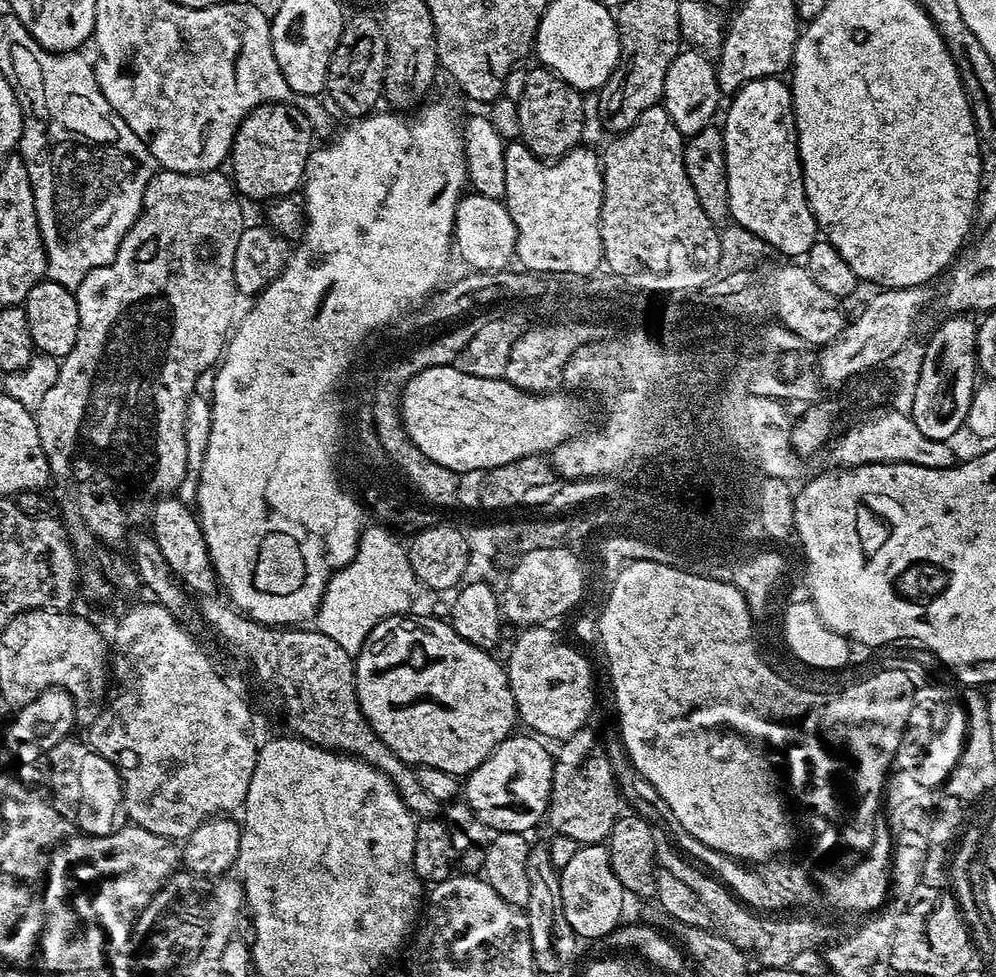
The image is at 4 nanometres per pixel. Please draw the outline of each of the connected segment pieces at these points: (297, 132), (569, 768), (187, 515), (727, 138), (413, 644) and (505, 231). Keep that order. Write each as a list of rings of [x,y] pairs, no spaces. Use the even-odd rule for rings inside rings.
[[[295,103],[258,106],[238,126],[230,155],[230,179],[239,195],[269,202],[295,193],[303,185],[309,171],[308,155],[312,152],[314,133],[306,114]]]
[[[591,727],[580,728],[555,749],[552,765],[552,798],[548,802],[547,823],[552,823],[552,832],[574,838],[579,844],[604,844],[612,832],[614,822],[621,815],[620,800],[612,793],[614,777],[611,766],[599,755],[600,742]]]
[[[169,494],[163,497],[151,509],[150,535],[156,539],[162,558],[166,558],[170,570],[185,588],[193,593],[208,592],[204,594],[212,594],[215,593],[212,591],[217,591],[218,588],[216,571],[212,568],[212,559],[204,541],[204,532],[200,528],[197,513],[193,509],[191,512],[190,509],[192,508],[187,503],[175,495]]]
[[[780,78],[755,80],[742,86],[731,97],[732,105],[724,116],[724,124],[722,123],[726,178],[730,186],[732,220],[764,240],[777,253],[788,256],[784,258],[804,258],[816,245],[818,229],[804,189],[800,147],[796,145],[796,115],[792,109],[792,89],[782,81]]]
[[[412,615],[391,616],[378,622],[378,626],[374,626],[374,630],[370,630],[362,650],[354,658],[358,702],[362,706],[362,714],[366,714],[370,726],[374,726],[374,734],[378,734],[378,738],[382,738],[382,742],[386,742],[386,746],[390,746],[390,750],[394,750],[394,754],[398,754],[398,758],[402,758],[407,764],[413,766],[435,766],[437,770],[446,770],[446,774],[464,778],[468,773],[473,772],[503,740],[507,740],[509,736],[513,735],[515,728],[512,727],[517,727],[516,703],[514,694],[510,690],[508,674],[505,665],[501,661],[499,664],[492,657],[491,651],[466,642],[466,638],[462,638],[462,634],[455,632],[447,619],[439,620],[436,616]]]
[[[473,191],[460,197],[456,207],[454,252],[460,255],[462,263],[469,264],[468,268],[473,272],[502,271],[513,263],[516,254],[516,227],[503,199],[486,198]]]

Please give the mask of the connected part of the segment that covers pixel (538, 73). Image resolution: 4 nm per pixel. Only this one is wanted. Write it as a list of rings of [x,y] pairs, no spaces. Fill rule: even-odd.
[[[543,66],[529,67],[526,71],[526,86],[522,90],[522,98],[515,101],[520,123],[519,139],[539,160],[559,160],[570,150],[581,147],[584,136],[584,100],[581,89],[570,86],[556,72]]]

